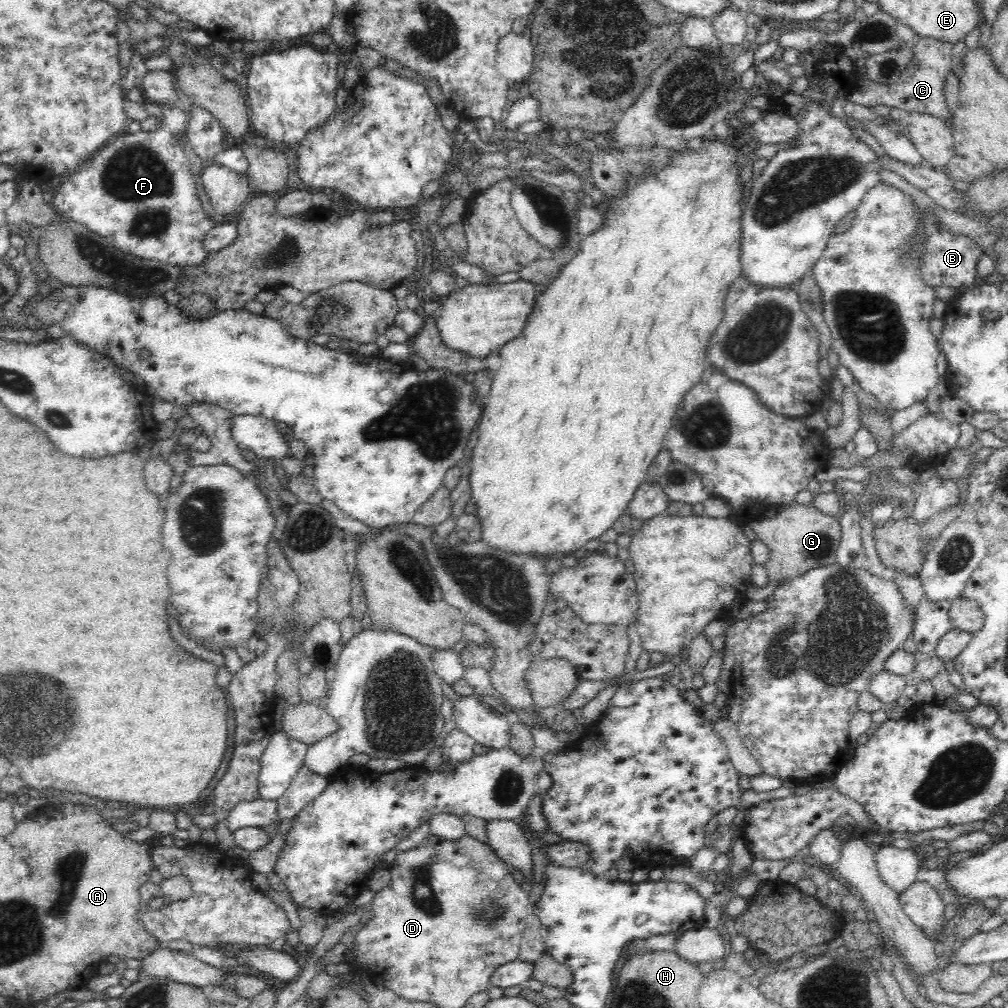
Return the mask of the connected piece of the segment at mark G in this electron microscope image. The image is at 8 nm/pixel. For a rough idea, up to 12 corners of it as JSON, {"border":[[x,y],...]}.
{"border":[[793,502],[747,524],[768,585],[836,563],[838,517]]}

